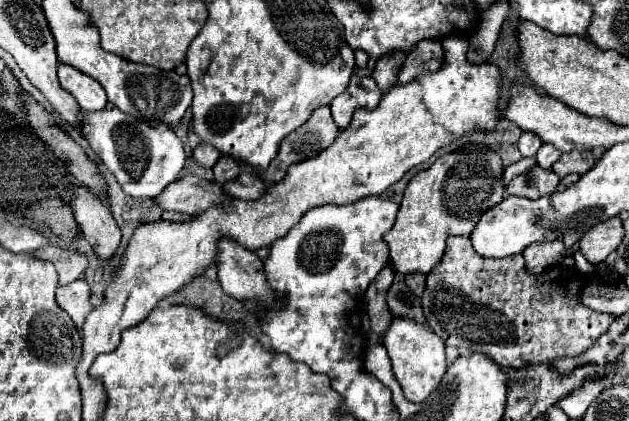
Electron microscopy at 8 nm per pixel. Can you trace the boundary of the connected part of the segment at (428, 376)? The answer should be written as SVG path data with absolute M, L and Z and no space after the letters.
M392 319L392 325L382 337L384 347L392 359L392 369L402 385L404 397L412 403L422 403L434 387L440 385L448 365L444 355L444 341L428 327L420 327L420 323L412 323L410 319Z

